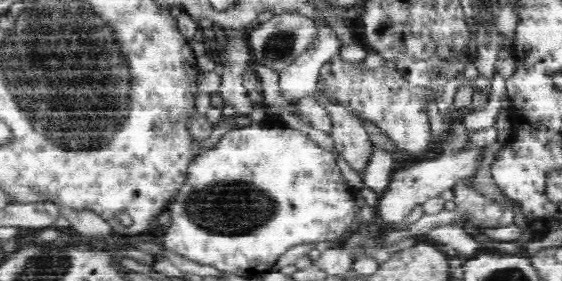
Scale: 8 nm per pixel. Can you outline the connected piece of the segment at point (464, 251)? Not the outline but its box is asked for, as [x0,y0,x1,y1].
[429,223,482,258]

